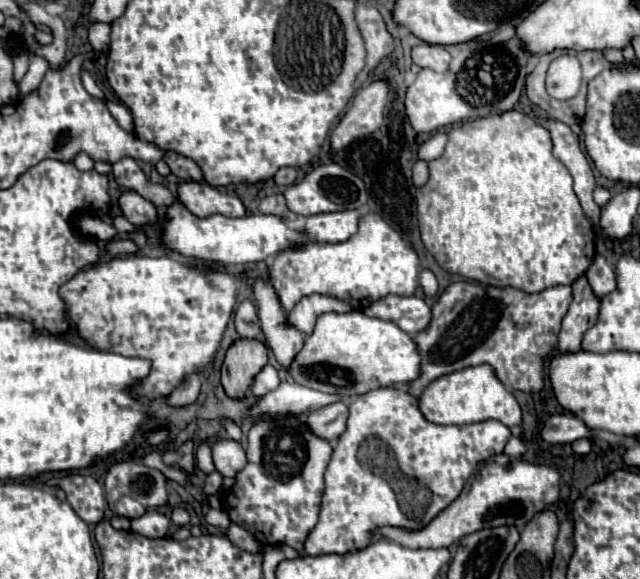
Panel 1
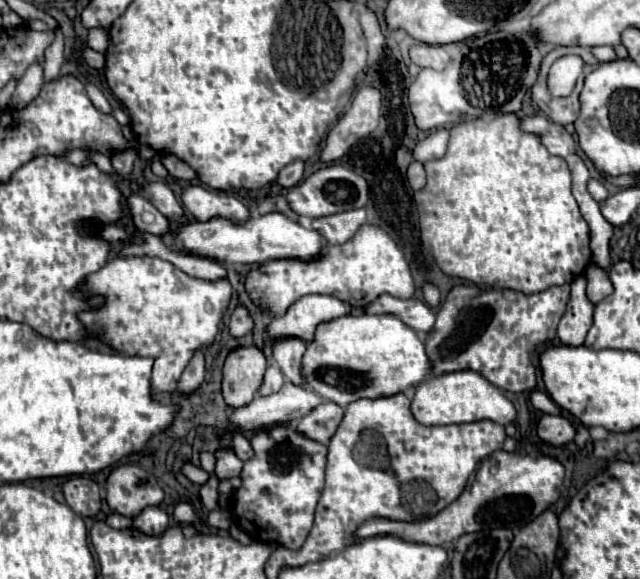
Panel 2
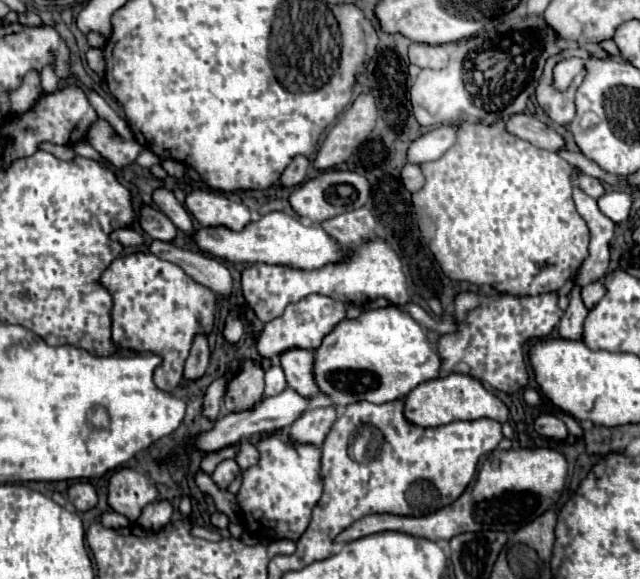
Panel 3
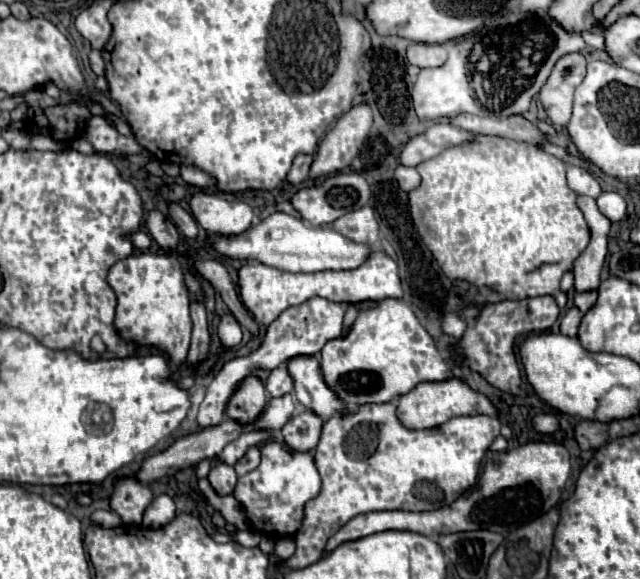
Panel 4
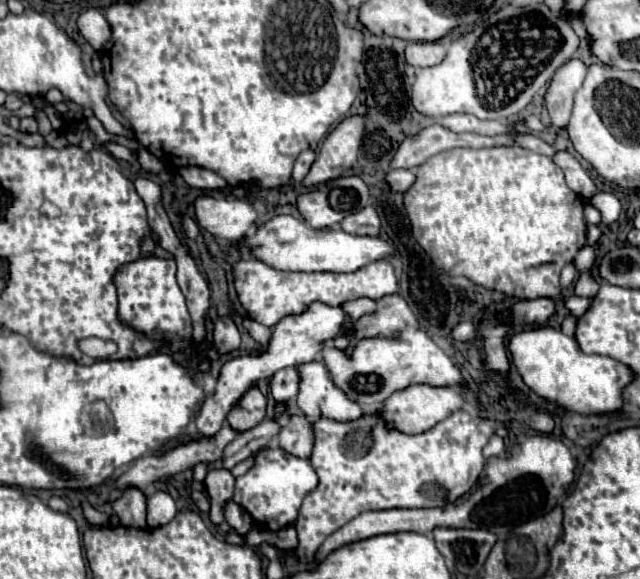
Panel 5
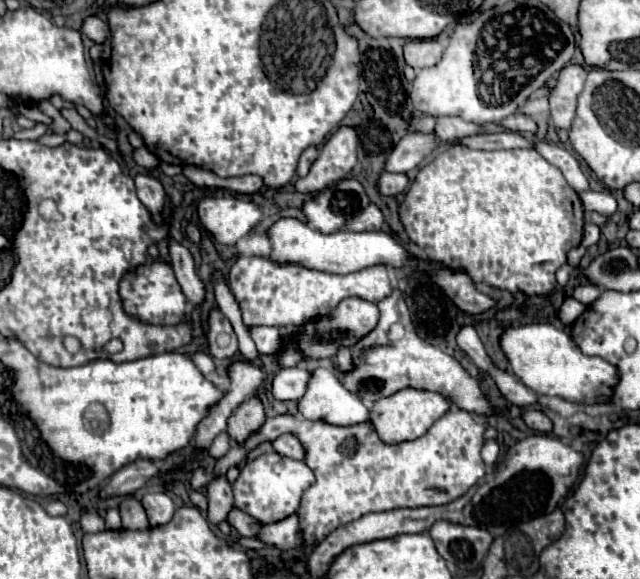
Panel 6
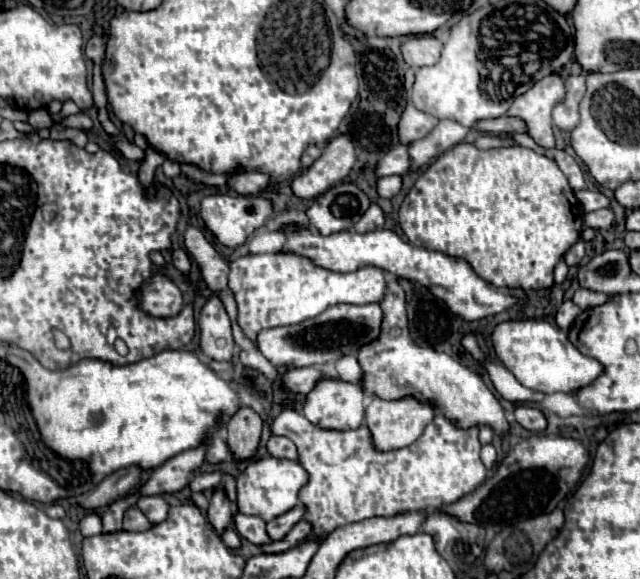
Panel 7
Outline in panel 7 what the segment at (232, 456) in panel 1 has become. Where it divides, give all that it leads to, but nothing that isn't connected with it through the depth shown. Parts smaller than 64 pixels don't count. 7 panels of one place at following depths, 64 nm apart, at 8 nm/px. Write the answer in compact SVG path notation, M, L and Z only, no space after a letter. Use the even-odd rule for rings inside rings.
M216 488L214 494L212 494L212 498L210 498L208 522L214 526L216 534L222 534L228 526L232 526L232 510L230 510L230 502L226 500L222 488Z

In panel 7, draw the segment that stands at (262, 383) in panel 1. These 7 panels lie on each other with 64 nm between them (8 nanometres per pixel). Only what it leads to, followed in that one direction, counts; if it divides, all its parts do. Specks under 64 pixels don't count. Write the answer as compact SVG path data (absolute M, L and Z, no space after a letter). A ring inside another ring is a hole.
M290 368L288 374L282 378L284 392L288 394L308 394L316 388L316 384L328 376L318 368Z

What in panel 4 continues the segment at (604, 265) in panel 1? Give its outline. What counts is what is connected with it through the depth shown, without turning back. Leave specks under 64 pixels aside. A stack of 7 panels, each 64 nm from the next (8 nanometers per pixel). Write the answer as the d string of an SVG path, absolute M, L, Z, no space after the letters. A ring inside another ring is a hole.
M588 292L588 294L576 294L572 302L574 302L574 306L576 306L580 312L586 314L586 312L592 308L592 304L596 302L596 298L598 298L596 292Z

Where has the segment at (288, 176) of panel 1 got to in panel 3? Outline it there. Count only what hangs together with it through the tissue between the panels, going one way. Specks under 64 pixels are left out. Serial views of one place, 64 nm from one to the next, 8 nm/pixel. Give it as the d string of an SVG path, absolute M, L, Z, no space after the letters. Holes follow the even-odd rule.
M296 156L296 158L292 160L292 164L284 170L284 174L282 174L282 184L288 186L288 188L302 184L302 182L306 180L308 164L310 164L310 160L308 160L306 156Z

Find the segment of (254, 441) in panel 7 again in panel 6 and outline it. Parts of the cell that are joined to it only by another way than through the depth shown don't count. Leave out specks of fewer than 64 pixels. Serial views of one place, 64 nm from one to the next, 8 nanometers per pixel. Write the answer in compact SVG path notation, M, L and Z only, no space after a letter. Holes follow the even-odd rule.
M258 398L242 402L228 418L228 434L234 442L244 444L252 434L256 434L264 424L264 408Z

